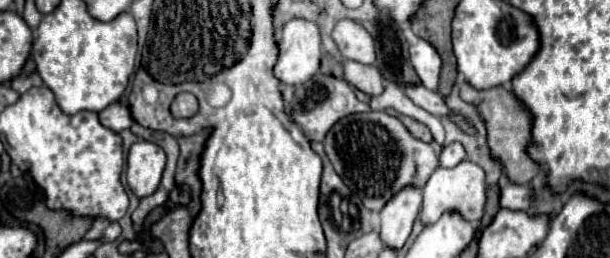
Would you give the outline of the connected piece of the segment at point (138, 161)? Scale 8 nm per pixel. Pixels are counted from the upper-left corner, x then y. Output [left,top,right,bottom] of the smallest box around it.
[127,141,165,199]

